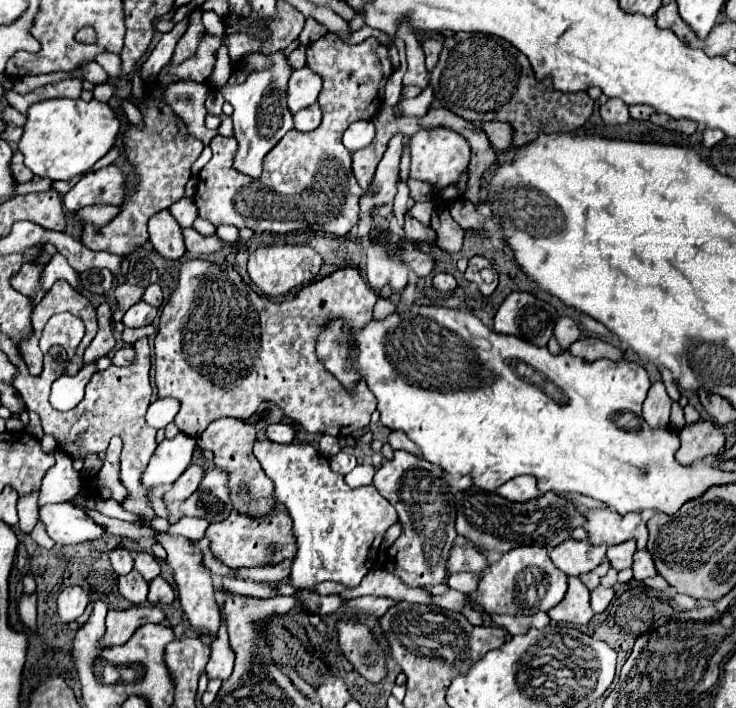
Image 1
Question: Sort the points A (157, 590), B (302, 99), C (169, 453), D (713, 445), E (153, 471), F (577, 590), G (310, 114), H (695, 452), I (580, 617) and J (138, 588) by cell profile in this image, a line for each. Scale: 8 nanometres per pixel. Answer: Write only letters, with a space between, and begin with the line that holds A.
A
B
C E
D H
F I
G
J

